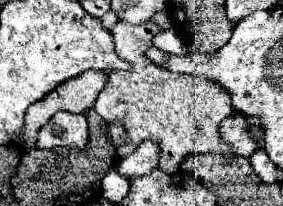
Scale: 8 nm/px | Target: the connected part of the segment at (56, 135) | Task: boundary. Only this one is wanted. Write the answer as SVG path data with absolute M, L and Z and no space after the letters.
M56 113L38 133L38 147L74 147L84 149L88 143L88 121L84 115Z

